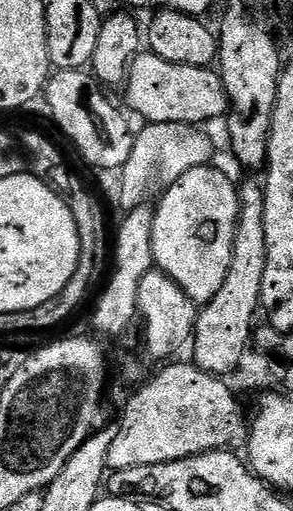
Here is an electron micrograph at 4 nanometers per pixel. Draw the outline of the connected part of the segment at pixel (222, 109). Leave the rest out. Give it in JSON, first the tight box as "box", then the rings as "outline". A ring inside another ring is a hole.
{"box":[123,53,229,125],"outline":[[[152,53],[136,55],[123,83],[123,92],[129,98],[129,107],[142,115],[145,123],[191,123],[206,125],[212,119],[226,114],[229,98],[223,89],[223,81],[216,70],[191,65],[175,65],[163,61]]]}

